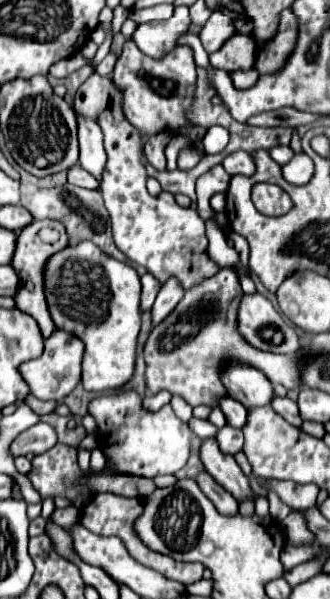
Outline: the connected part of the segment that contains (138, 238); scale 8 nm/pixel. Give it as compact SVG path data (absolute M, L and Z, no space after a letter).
M93 72L77 90L73 108L79 116L95 120L105 136L105 152L109 160L103 172L101 194L113 222L113 238L117 248L135 264L145 266L161 282L169 276L181 278L185 290L195 282L213 276L219 266L207 254L205 222L199 218L197 210L179 206L170 192L162 191L156 196L147 192L141 134L127 122L123 114L123 92L119 86L115 88L111 76Z

